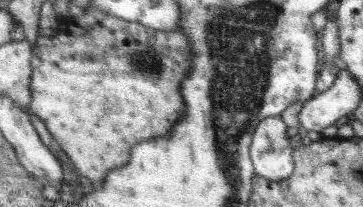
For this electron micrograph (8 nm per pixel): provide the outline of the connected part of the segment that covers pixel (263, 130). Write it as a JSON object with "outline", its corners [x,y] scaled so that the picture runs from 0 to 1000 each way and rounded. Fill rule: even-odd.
{"outline":[[[771,556],[736,560],[711,594],[686,715],[705,850],[771,874],[807,836],[807,720],[788,652],[791,628]]]}

